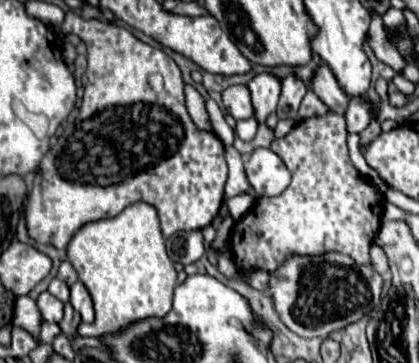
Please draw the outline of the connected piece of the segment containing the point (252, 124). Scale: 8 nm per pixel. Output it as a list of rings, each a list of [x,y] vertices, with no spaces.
[[[249,118],[249,120],[239,120],[237,122],[237,136],[241,140],[251,140],[257,132],[257,120]]]

